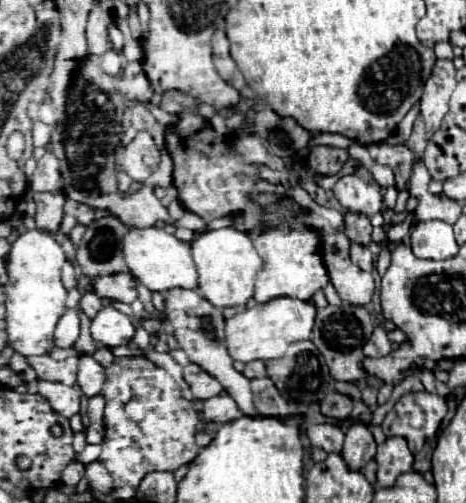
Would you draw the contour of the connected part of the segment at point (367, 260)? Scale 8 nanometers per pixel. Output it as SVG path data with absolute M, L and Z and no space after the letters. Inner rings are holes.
M351 244L349 256L351 256L353 264L357 264L357 268L361 268L361 270L373 270L373 252L367 246L363 246L363 244Z

